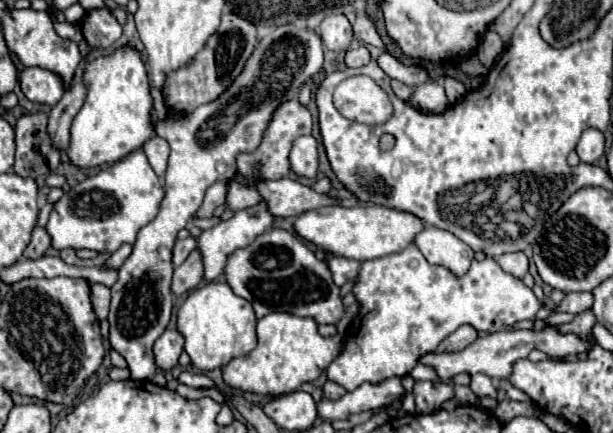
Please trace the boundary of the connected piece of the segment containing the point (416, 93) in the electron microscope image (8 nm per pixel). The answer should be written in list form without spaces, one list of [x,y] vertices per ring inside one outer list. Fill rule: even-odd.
[[[426,82],[412,90],[408,104],[418,110],[424,110],[424,112],[440,114],[440,112],[444,112],[444,108],[450,106],[450,100],[446,98],[446,92],[438,82]]]

